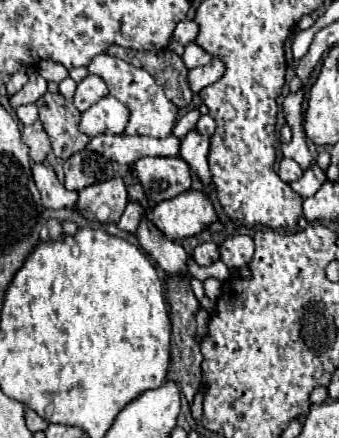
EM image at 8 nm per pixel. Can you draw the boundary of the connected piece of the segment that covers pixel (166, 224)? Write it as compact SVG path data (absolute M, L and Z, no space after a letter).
M188 190L150 208L146 220L150 220L168 240L182 240L210 226L216 220L216 212L200 190Z

